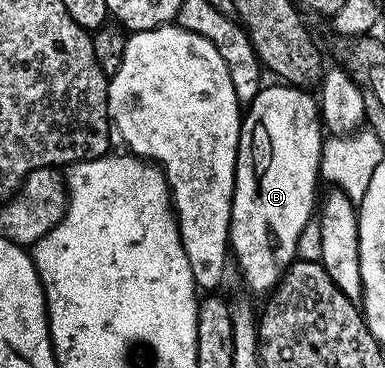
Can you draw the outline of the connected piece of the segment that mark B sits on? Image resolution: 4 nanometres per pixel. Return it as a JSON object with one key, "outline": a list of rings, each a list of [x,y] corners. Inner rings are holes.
{"outline":[[[277,85],[281,87],[262,86],[261,92],[248,104],[241,121],[241,136],[237,146],[237,172],[235,173],[235,185],[233,186],[233,208],[231,209],[231,225],[229,226],[229,246],[232,258],[237,258],[237,267],[241,270],[241,275],[245,278],[245,283],[253,291],[272,292],[276,287],[285,268],[297,259],[297,242],[299,233],[314,218],[315,208],[319,203],[317,195],[317,183],[321,173],[321,145],[323,142],[323,124],[321,121],[321,108],[318,100],[313,99],[308,90],[294,87],[292,85]]]}

